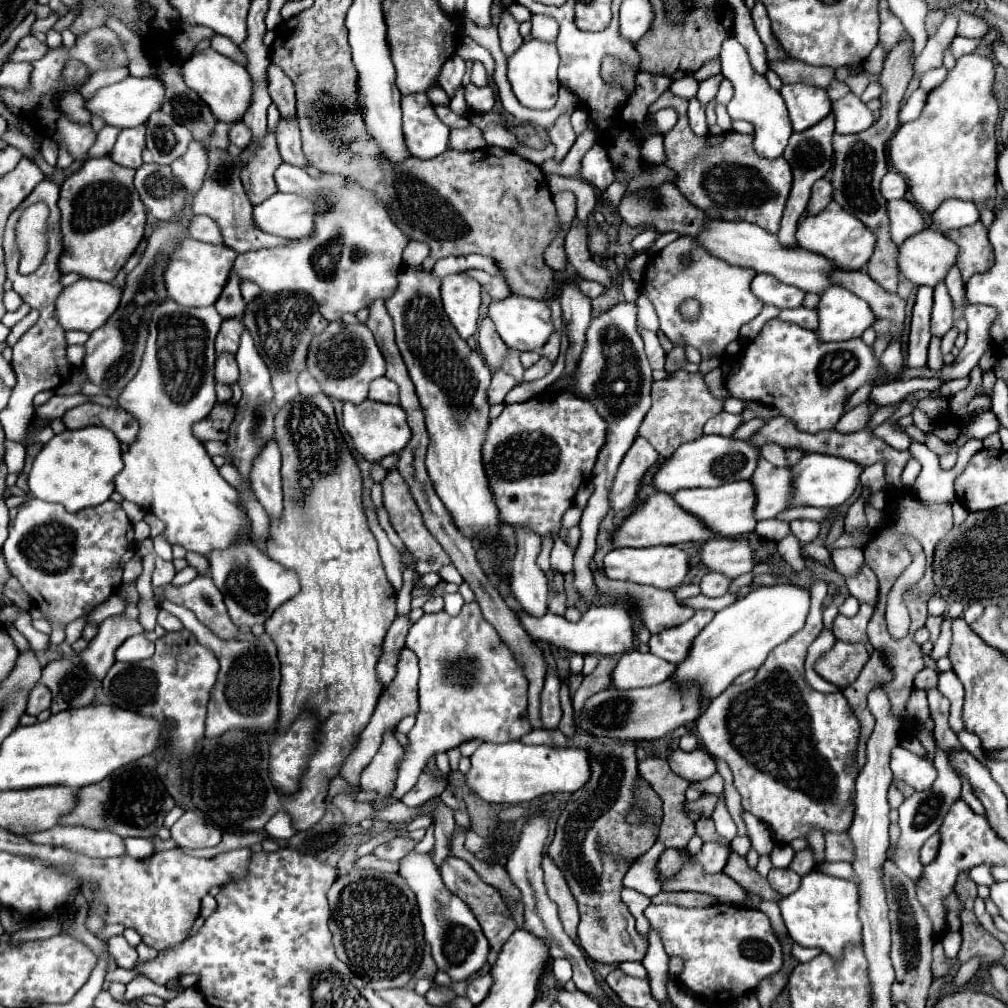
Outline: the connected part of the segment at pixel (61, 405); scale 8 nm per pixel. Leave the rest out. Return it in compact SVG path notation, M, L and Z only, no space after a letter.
M53 395L43 407L39 407L35 413L37 415L45 415L45 417L61 417L65 411L73 409L75 405L81 405L81 403L89 402L89 397L87 395L71 395L71 397L61 397L61 395Z

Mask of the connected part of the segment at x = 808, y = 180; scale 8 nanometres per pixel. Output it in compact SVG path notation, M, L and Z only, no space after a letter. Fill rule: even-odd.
M829 113L825 117L825 121L821 121L819 125L813 125L811 129L805 129L803 133L793 133L787 145L787 153L783 153L783 157L789 161L791 169L793 169L793 189L791 195L787 199L787 207L781 219L781 229L779 229L779 241L783 245L797 245L795 241L795 231L797 231L797 221L799 217L805 213L805 207L809 203L811 197L811 187L817 179L825 177L825 173L831 169L831 161L833 161L833 147L831 147L831 139L835 133L835 115Z

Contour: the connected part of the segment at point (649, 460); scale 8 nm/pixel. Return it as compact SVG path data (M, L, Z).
M637 437L627 455L623 457L615 483L611 487L611 505L613 509L627 509L637 503L639 487L645 473L657 463L659 453L643 437Z

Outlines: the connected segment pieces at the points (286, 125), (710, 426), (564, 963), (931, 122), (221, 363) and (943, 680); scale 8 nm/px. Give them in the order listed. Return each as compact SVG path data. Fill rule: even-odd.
M279 119L277 123L277 131L275 131L275 137L277 137L277 147L279 147L279 153L281 153L281 159L291 163L291 165L297 165L297 167L307 167L307 159L301 151L301 139L299 139L299 125L297 125L297 119Z
M721 411L719 415L715 415L711 421L705 423L705 433L713 433L713 435L733 435L735 429L739 429L739 425L743 423L741 415L733 415L727 411Z
M553 959L551 969L553 969L559 985L565 985L571 979L571 963L567 959Z
M965 55L957 61L955 69L949 71L947 79L929 93L927 105L923 113L905 125L901 125L891 143L889 143L889 159L899 173L903 173L909 181L909 191L917 205L921 205L927 213L933 213L945 199L959 197L965 201L973 201L977 207L987 203L995 207L997 197L997 137L995 125L999 119L999 103L993 95L993 79L995 65L987 55Z
M219 355L215 363L215 379L223 385L233 385L239 379L239 369L233 355Z
M945 671L939 673L939 683L937 683L939 691L951 701L951 717L949 717L949 725L951 729L957 733L963 729L963 721L961 721L961 707L963 707L963 685L957 679L957 675L953 671Z

